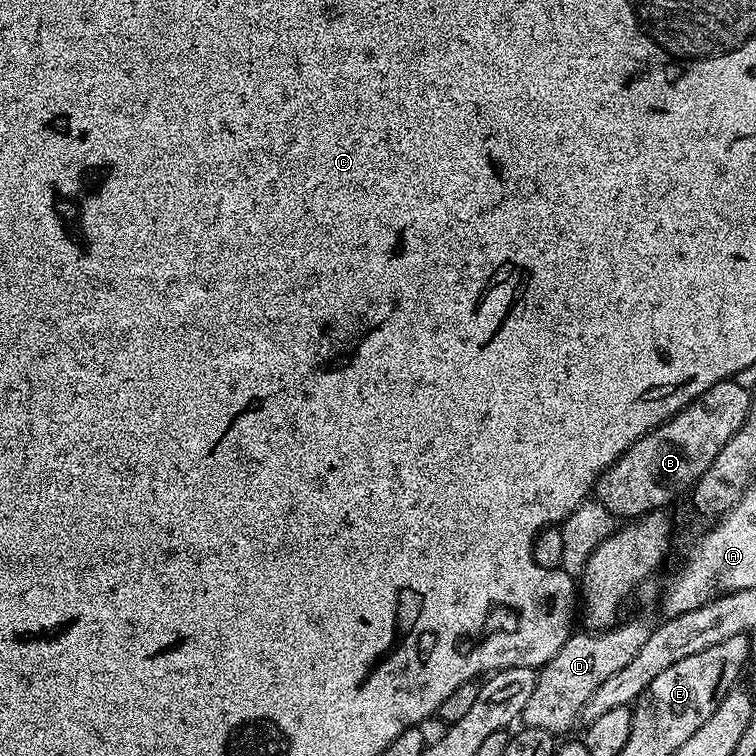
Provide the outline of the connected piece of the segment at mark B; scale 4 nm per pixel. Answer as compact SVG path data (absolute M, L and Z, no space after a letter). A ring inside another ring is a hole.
M739 379L723 380L718 382L710 390L706 390L693 404L688 404L676 416L671 416L665 424L660 424L652 432L647 432L634 446L630 446L618 457L612 465L596 480L594 489L595 499L599 500L606 510L610 510L613 518L639 518L647 512L659 512L667 509L671 500L676 500L680 495L687 493L700 481L702 474L718 458L718 450L734 438L734 434L746 422L746 414L750 410L750 402L753 393L748 393L740 385Z

